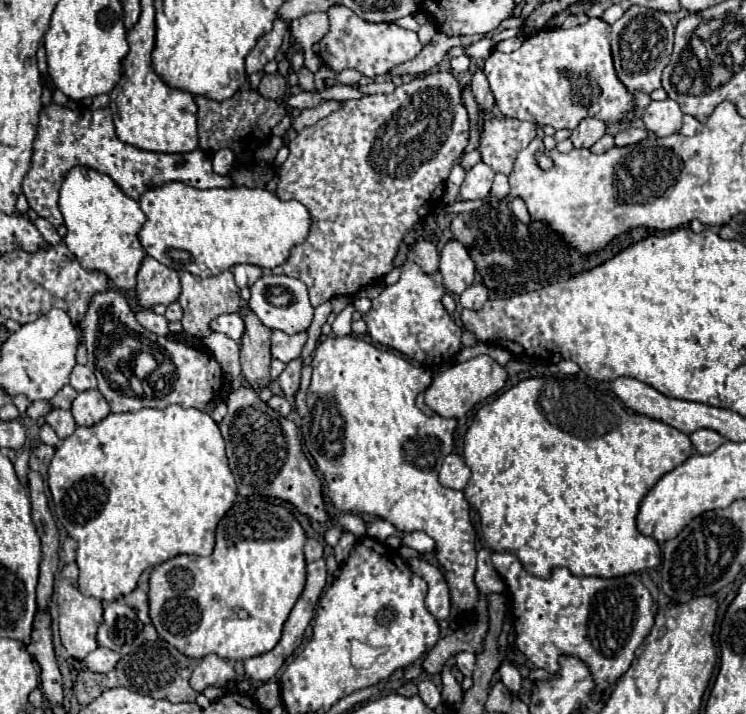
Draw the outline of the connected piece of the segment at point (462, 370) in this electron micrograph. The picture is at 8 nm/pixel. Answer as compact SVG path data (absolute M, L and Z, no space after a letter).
M479 355L479 357L473 357L465 363L457 363L443 373L437 373L437 377L433 377L431 385L425 391L425 403L441 417L455 417L457 419L457 417L463 417L465 413L469 413L475 407L475 403L501 391L505 387L505 383L507 383L505 367L497 365L487 355Z

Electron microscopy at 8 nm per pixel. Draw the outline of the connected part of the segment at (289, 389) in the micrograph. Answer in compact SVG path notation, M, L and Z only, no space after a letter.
M299 357L299 359L293 359L291 363L287 363L285 371L283 371L283 373L279 375L279 379L277 379L287 399L293 399L293 395L295 395L297 389L299 389L301 367L303 367L303 359L301 359L301 357Z

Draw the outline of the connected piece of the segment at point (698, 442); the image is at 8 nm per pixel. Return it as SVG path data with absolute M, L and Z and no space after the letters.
M699 429L695 433L689 435L691 441L693 441L693 447L701 453L701 455L707 455L707 453L713 453L719 445L723 445L727 439L723 435L719 435L717 431L713 429Z

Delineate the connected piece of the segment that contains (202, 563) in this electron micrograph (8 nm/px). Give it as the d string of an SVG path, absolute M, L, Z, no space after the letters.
M241 497L219 521L215 551L209 557L177 555L153 567L149 579L153 627L193 659L215 653L239 661L271 651L305 587L305 541L301 525L285 507L263 497Z

